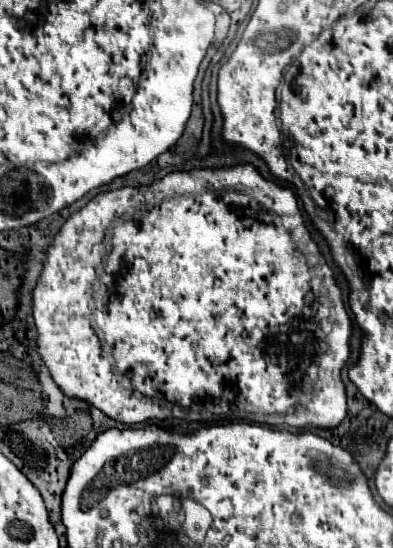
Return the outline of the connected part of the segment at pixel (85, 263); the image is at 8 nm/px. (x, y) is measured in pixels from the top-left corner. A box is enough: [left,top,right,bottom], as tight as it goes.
[31,164,353,430]

